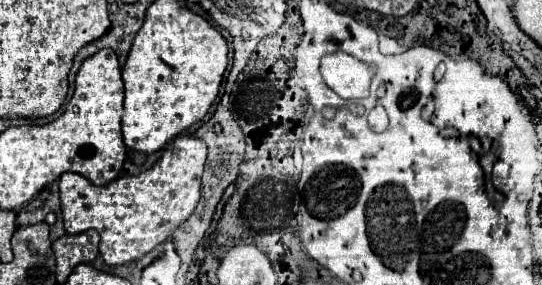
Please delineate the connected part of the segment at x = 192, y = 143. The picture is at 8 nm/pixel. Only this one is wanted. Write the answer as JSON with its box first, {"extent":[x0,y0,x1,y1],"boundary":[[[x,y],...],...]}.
{"extent":[60,136,206,266],"boundary":[[[178,136],[174,138],[160,160],[150,168],[136,176],[120,176],[106,186],[94,186],[84,176],[66,172],[60,176],[60,204],[64,216],[64,228],[68,234],[80,234],[82,230],[96,230],[100,234],[100,254],[108,266],[128,264],[140,260],[144,254],[154,250],[158,244],[166,240],[166,236],[178,228],[188,214],[196,208],[200,200],[200,178],[206,160],[206,144],[194,136]]]}

